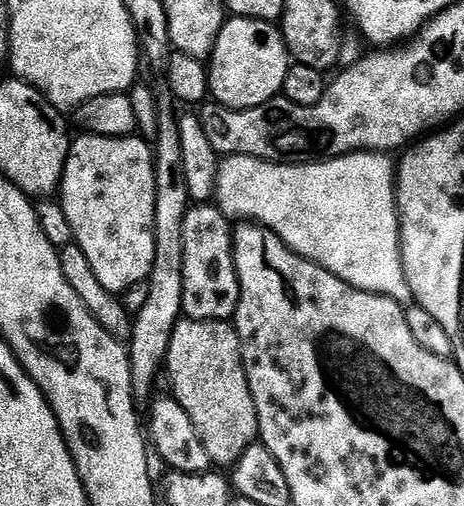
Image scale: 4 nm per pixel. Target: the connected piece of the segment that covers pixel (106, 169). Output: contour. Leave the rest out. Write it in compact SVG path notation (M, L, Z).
M92 133L76 136L65 163L61 186L61 204L73 227L74 244L85 251L101 287L116 295L127 292L133 283L148 280L155 254L155 159L153 149L138 135L102 137Z

